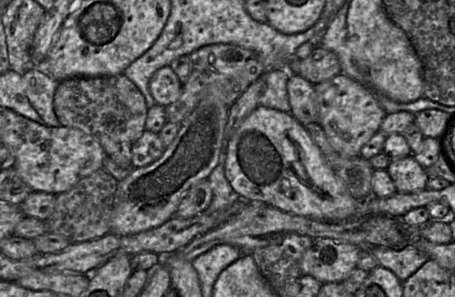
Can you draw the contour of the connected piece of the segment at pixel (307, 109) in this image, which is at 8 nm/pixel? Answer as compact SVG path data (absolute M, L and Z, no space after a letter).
M289 74L287 81L291 114L303 126L318 123L317 95L314 85L296 74Z

